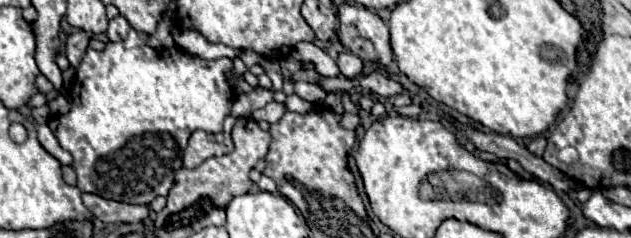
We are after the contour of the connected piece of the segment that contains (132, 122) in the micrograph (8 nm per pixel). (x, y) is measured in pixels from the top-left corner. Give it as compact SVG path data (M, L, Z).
M131 30L125 40L117 44L107 42L103 52L87 48L77 68L77 86L71 92L73 108L69 114L53 118L49 124L59 144L73 156L77 188L81 192L149 206L155 196L167 196L173 186L173 174L181 168L181 156L191 132L199 128L205 132L221 132L223 118L231 112L237 96L225 80L225 72L233 66L229 58L203 60L179 46L153 50L145 42L147 36Z

